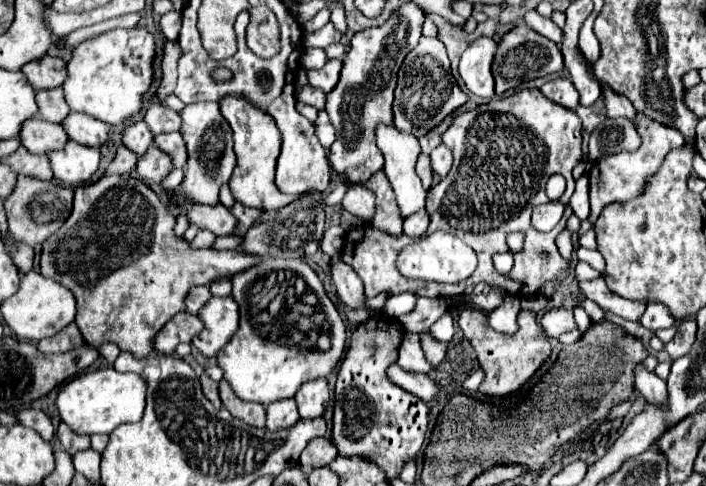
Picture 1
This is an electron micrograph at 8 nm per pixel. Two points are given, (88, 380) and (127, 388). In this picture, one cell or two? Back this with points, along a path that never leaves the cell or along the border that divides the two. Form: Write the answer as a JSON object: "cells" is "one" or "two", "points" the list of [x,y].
{"cells":"one","points":[[122,396]]}

